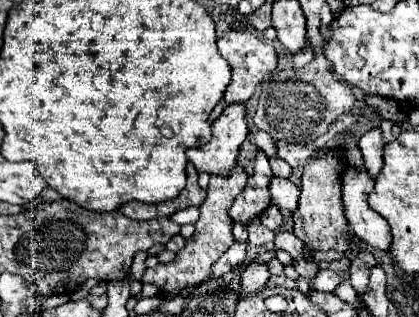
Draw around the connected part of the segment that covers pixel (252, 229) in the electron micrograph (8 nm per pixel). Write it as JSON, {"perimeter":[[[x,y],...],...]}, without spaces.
{"perimeter":[[[250,224],[248,226],[248,242],[256,244],[256,246],[270,246],[274,242],[274,232],[262,224]]]}

